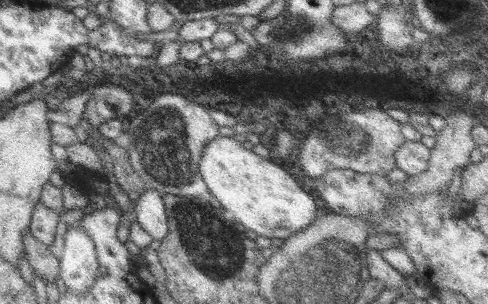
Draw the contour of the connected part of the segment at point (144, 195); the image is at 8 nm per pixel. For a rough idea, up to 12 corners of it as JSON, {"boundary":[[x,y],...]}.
{"boundary":[[145,188],[134,202],[136,223],[153,240],[166,235],[159,192]]}

